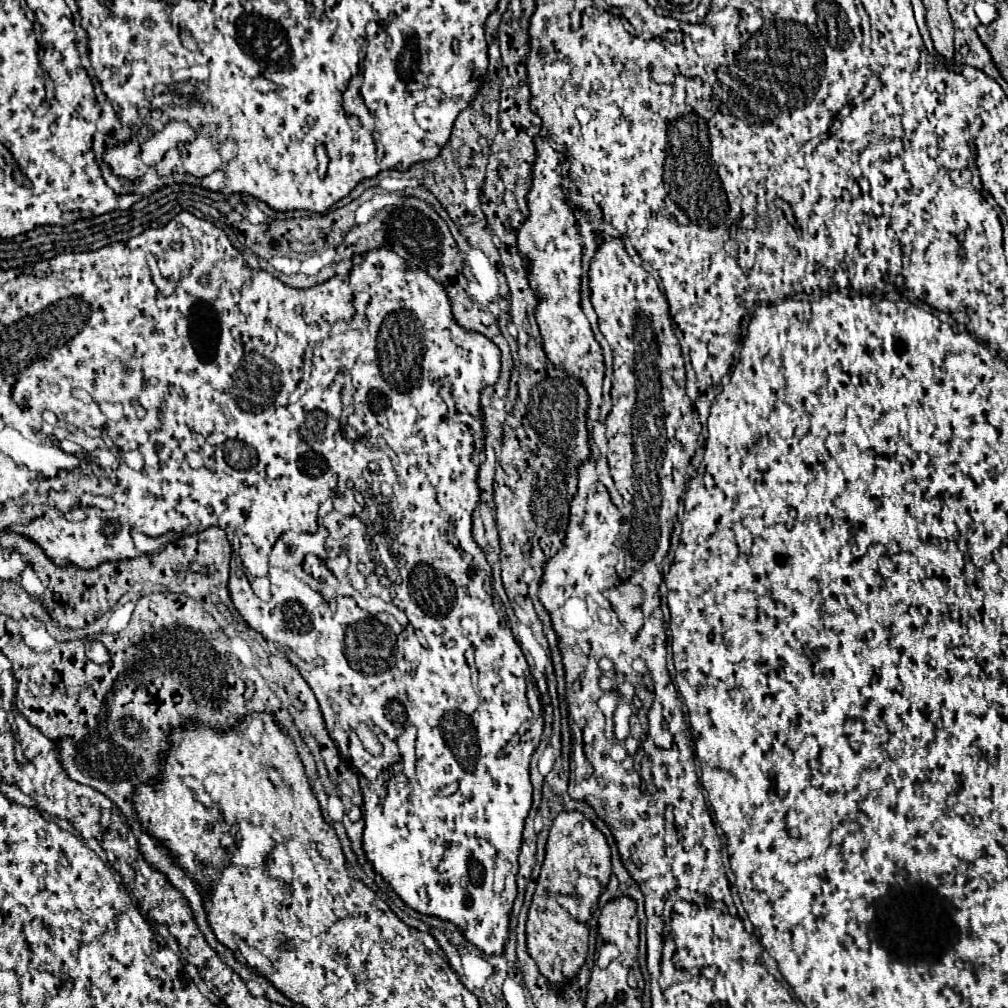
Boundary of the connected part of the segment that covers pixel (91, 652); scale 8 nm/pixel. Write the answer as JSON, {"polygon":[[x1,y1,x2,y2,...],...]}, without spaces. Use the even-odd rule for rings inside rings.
{"polygon":[[90,641,88,647,86,647,86,655,94,661,94,663,106,663,110,659,108,651,102,647,102,643,98,641]]}

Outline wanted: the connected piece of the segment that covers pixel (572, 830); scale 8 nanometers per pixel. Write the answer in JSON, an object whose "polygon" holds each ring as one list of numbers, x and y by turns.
{"polygon":[[564,811,554,819,546,843,546,859,528,911,526,947,530,957,534,957,538,971,556,987,564,987,568,979,576,977,588,955,588,927,574,921,570,913,558,905,556,895,572,895,580,875,594,875,598,883,606,887,610,867,610,847,604,835,580,811]]}

